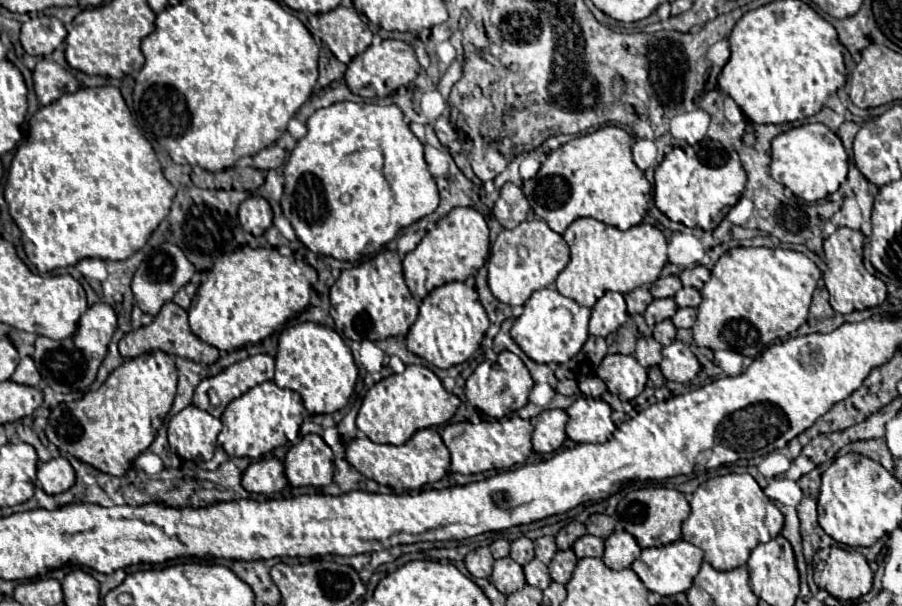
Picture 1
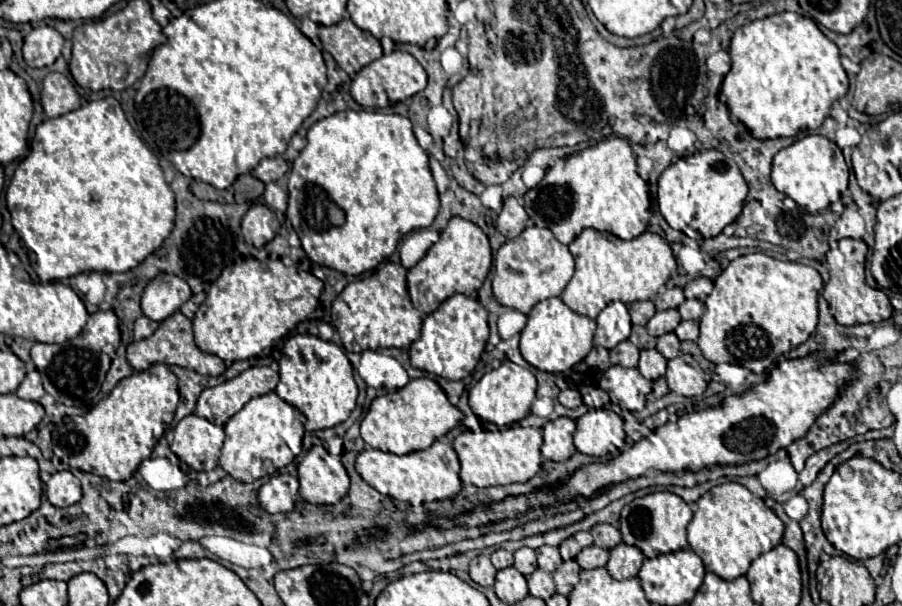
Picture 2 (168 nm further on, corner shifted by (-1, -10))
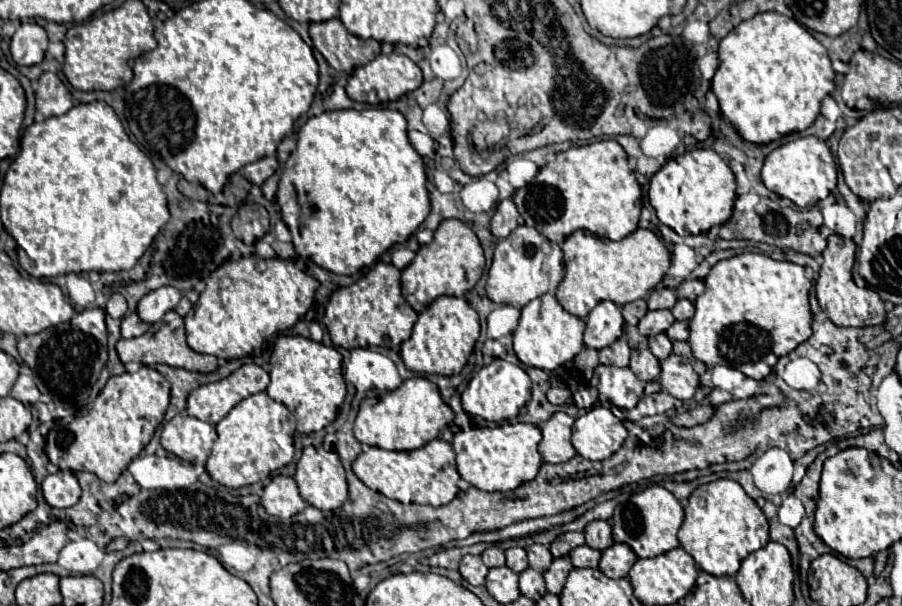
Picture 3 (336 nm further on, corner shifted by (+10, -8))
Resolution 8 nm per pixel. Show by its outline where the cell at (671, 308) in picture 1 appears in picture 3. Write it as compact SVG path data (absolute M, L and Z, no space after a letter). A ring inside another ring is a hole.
M669 310L647 312L647 314L639 320L639 332L641 332L643 336L661 334L661 332L665 332L673 322L675 322L675 318L673 318L673 314L671 314Z

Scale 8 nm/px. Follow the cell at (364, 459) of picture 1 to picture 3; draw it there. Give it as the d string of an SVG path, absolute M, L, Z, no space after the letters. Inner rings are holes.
M431 440L423 448L411 452L389 452L383 448L369 448L361 452L353 462L355 476L375 492L381 492L387 498L399 500L403 504L431 504L443 506L449 504L459 492L459 472L455 466L455 452L449 442Z

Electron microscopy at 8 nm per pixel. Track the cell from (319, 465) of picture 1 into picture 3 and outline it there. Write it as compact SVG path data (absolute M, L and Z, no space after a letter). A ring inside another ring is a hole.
M307 446L297 462L295 482L301 498L319 510L337 510L347 498L345 470L336 452Z

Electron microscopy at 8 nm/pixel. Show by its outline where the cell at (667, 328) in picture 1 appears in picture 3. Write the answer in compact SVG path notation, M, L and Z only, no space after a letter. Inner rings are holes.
M667 334L649 336L649 350L653 352L655 358L665 360L665 358L671 354L671 340L667 338Z

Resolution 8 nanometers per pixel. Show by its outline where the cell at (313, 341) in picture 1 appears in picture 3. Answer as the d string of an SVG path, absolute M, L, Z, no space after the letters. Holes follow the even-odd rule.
M279 336L269 362L271 384L267 386L267 394L295 414L299 434L317 432L337 418L345 400L345 378L341 370L341 354L335 348L303 336Z

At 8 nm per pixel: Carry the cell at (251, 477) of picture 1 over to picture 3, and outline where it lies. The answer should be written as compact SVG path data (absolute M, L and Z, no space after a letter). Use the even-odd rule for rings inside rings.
M275 476L263 488L261 506L265 508L267 514L291 518L293 514L299 514L307 506L307 502L299 496L297 484L291 476Z

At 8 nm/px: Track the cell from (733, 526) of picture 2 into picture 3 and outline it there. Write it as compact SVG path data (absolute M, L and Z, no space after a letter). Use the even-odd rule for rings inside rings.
M721 478L699 486L685 506L685 520L679 528L681 548L693 556L695 566L713 576L735 576L741 562L769 542L769 522L739 482Z

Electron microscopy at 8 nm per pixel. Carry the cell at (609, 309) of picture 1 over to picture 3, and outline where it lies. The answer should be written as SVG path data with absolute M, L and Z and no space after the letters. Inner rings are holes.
M599 302L585 318L585 346L601 350L623 332L623 316L613 302Z

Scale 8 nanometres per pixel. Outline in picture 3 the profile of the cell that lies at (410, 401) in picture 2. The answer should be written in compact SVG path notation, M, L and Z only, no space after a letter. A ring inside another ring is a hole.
M415 376L405 380L397 390L387 392L377 400L365 398L355 418L353 434L361 444L379 446L383 450L415 450L439 436L439 430L453 420L453 410L441 400L433 382Z

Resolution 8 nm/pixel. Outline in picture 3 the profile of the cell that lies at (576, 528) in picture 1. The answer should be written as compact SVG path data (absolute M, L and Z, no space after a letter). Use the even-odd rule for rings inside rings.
M565 532L565 534L559 534L553 544L549 546L553 558L561 558L561 556L567 556L573 548L585 544L585 538L583 538L583 532Z

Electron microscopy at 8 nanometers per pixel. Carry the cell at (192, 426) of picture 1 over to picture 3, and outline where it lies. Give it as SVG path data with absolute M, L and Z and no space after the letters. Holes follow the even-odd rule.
M177 414L163 426L161 446L195 466L205 466L217 432L211 424L187 414Z

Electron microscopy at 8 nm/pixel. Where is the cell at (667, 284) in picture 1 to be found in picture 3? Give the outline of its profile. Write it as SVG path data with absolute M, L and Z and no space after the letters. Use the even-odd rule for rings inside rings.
M657 286L649 298L647 298L647 306L649 310L661 310L661 308L671 308L677 302L677 294L673 288L665 288L665 286Z

